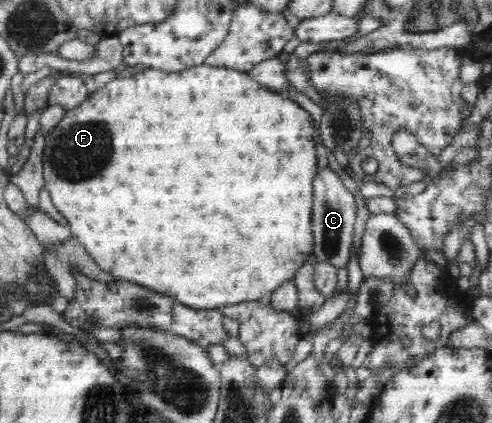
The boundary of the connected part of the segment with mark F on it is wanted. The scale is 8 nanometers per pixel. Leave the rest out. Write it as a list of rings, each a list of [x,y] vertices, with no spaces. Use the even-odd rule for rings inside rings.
[[[208,64],[192,67],[187,70],[176,71],[170,73],[161,69],[146,68],[141,73],[136,73],[130,77],[115,77],[107,84],[100,87],[92,93],[86,101],[80,103],[78,107],[66,111],[63,119],[49,131],[46,138],[45,148],[43,151],[43,170],[45,179],[45,188],[49,191],[54,207],[66,218],[71,228],[72,234],[78,238],[80,243],[88,249],[88,253],[92,255],[92,259],[96,263],[100,263],[100,269],[112,273],[115,277],[122,277],[128,281],[134,281],[138,285],[156,289],[162,295],[172,295],[176,297],[176,301],[180,301],[188,307],[199,310],[200,308],[214,309],[230,304],[237,304],[243,301],[254,301],[266,299],[272,291],[280,287],[281,283],[293,279],[295,273],[303,266],[304,260],[312,254],[314,245],[314,235],[311,230],[311,211],[312,211],[312,179],[318,173],[318,165],[316,164],[316,156],[320,152],[314,142],[317,135],[316,130],[312,127],[313,122],[308,114],[299,104],[290,100],[284,93],[268,90],[260,85],[249,72],[238,71],[227,67],[212,67]]]

